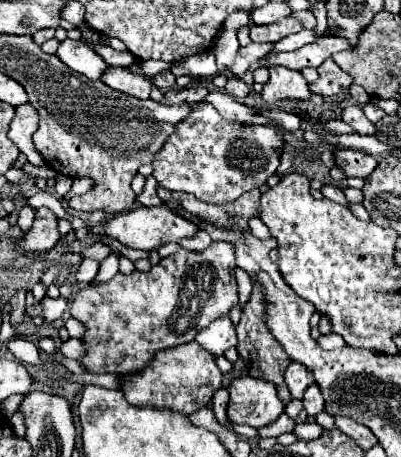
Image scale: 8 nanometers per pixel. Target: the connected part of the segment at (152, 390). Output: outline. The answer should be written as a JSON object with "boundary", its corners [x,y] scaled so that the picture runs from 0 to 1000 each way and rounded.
{"boundary":[[[466,748],[421,766],[401,766],[387,775],[372,801],[362,801],[342,818],[317,818],[302,827],[302,858],[322,884],[352,888],[377,884],[392,893],[426,893],[456,906],[481,906],[496,893],[526,880],[526,867],[541,845],[551,845],[556,818],[536,796],[536,779],[486,757],[486,748]]]}

